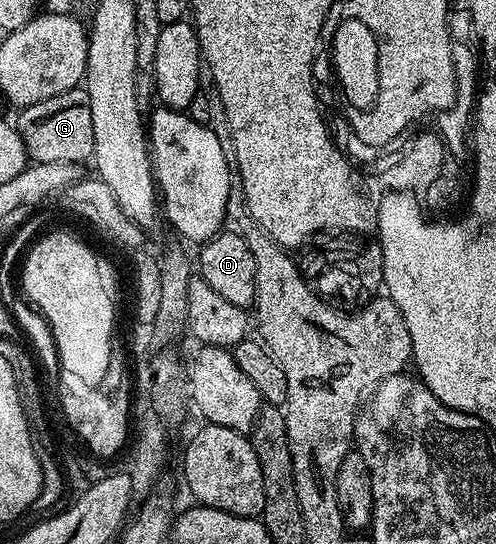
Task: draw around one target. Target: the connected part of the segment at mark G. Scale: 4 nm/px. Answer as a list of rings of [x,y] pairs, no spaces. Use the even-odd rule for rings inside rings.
[[[84,87],[45,98],[19,113],[22,114],[16,120],[16,128],[31,162],[43,165],[59,161],[77,166],[78,161],[89,162],[93,158],[92,103],[88,103],[88,91]]]

